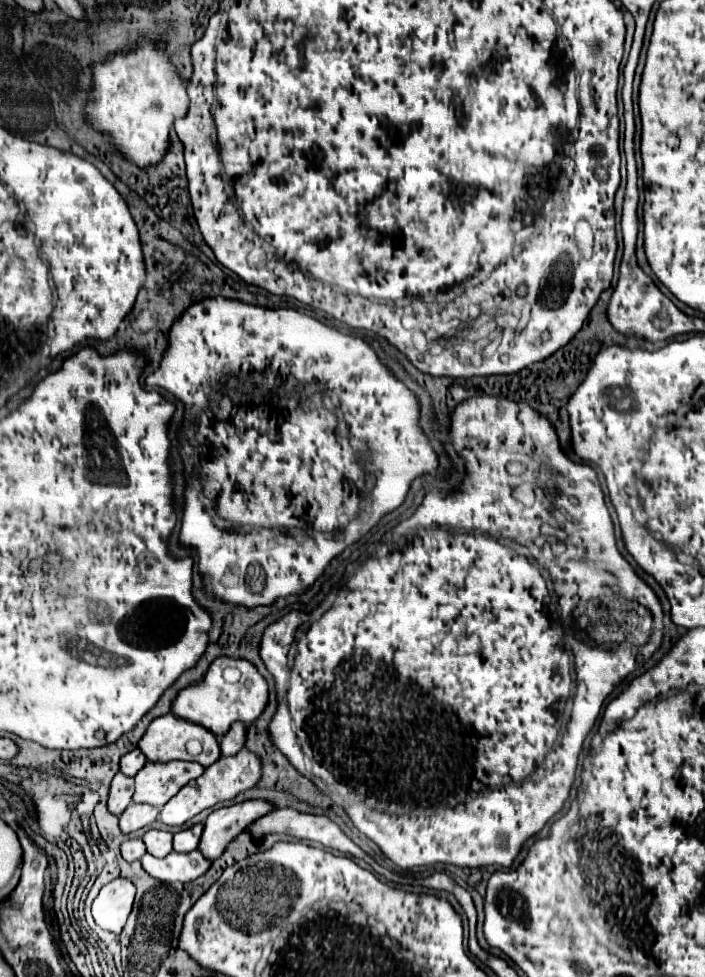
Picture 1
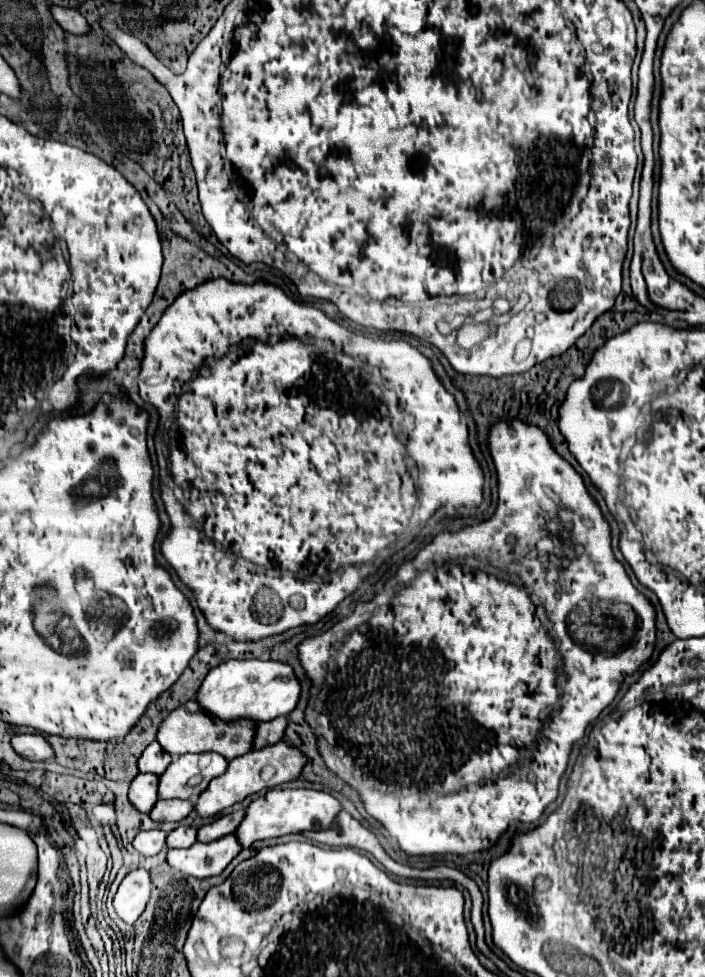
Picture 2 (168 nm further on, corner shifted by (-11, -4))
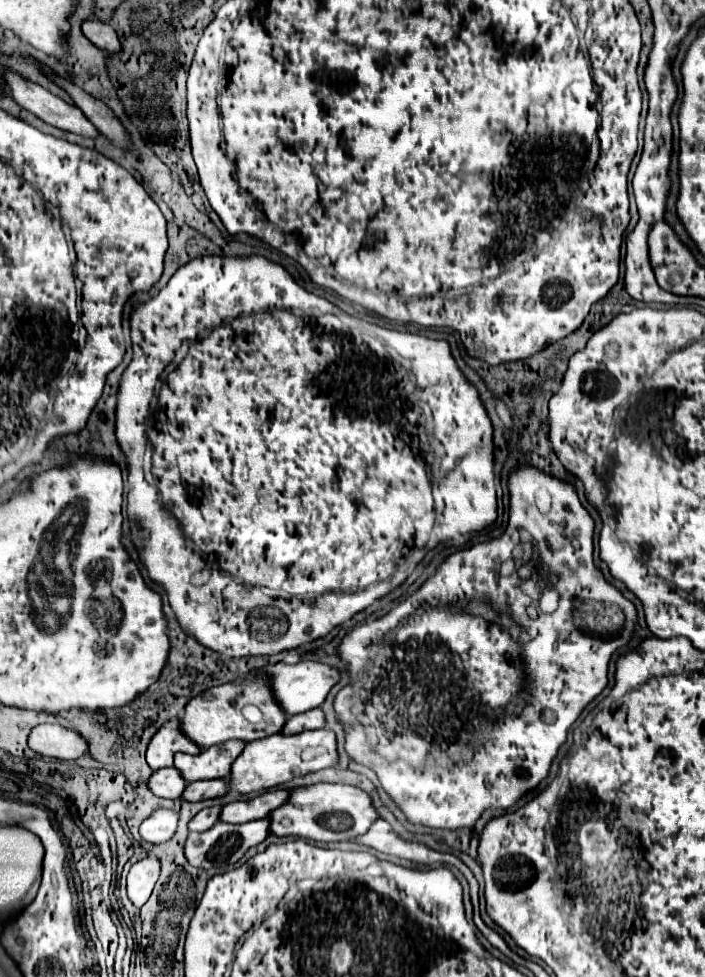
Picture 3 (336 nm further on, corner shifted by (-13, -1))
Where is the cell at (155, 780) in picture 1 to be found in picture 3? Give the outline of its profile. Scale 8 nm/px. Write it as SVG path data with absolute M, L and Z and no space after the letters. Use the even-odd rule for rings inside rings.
M227 741L203 749L199 755L177 753L175 769L179 771L185 783L223 779L229 775L229 765L237 759L243 747L245 745L241 745L241 741Z

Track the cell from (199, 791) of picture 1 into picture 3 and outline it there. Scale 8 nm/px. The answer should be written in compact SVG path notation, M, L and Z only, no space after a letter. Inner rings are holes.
M329 729L317 731L303 731L297 735L273 735L265 739L257 739L245 745L243 753L231 765L231 773L225 779L229 791L237 791L247 795L251 791L269 789L281 783L287 783L295 777L303 777L313 771L321 771L327 767L337 765L337 747L335 747L335 733Z

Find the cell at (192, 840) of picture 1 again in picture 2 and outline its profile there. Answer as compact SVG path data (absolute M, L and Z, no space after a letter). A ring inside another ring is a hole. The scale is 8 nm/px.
M239 810L239 816L237 814L227 814L227 816L221 816L205 826L199 828L199 834L197 834L197 840L199 842L211 842L211 840L217 840L219 836L225 836L229 832L235 832L235 828L241 824L245 816L245 810Z

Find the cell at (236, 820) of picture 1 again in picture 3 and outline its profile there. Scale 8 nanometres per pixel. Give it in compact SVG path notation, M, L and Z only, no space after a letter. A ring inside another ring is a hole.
M317 783L317 785L303 785L289 789L287 803L273 809L269 819L269 831L277 837L305 837L313 841L349 841L369 829L369 825L377 819L377 811L371 803L371 797L351 785L331 785L331 783Z

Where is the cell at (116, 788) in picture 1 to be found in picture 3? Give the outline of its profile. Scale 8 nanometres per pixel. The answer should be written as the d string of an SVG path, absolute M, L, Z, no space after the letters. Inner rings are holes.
M169 767L169 769L153 771L153 775L147 781L147 787L155 797L177 799L181 795L181 789L185 789L185 781L177 777L177 771L173 767Z

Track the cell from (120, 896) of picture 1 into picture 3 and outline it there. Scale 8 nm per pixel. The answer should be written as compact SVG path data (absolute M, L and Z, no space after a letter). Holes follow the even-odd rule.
M155 857L141 859L129 869L127 897L137 909L141 909L147 903L157 879L159 879L159 861Z

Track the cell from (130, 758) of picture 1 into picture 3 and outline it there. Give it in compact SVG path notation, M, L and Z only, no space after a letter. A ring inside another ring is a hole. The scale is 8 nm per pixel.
M179 719L167 721L151 739L147 747L147 763L151 769L161 769L161 767L173 767L173 757L175 753L189 753L197 755L201 747L193 745L181 729L179 729Z

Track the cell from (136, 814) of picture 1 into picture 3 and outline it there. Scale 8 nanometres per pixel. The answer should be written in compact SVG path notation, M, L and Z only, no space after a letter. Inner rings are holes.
M195 781L193 785L187 785L185 791L181 793L181 801L193 803L193 801L205 801L205 799L215 799L225 795L225 781Z

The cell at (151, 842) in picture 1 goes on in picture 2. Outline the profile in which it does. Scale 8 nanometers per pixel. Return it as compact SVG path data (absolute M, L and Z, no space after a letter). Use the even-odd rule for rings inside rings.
M179 826L167 836L169 848L189 848L197 842L197 828L193 826Z

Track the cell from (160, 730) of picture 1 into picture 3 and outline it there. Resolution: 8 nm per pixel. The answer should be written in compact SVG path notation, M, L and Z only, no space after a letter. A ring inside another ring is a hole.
M255 675L255 677L237 679L233 683L217 685L217 687L211 687L207 691L199 693L197 697L193 697L185 705L185 711L179 717L179 721L181 721L181 731L185 733L185 737L191 739L201 749L207 749L211 745L219 745L219 743L225 743L231 739L239 739L239 741L249 743L249 741L263 739L263 737L269 737L273 733L279 733L281 725L285 723L285 717L287 715L281 713L281 707L273 701L273 695L269 693L269 685L267 685L265 677ZM245 705L259 707L259 711L263 713L263 719L259 723L249 723L241 715L241 709Z

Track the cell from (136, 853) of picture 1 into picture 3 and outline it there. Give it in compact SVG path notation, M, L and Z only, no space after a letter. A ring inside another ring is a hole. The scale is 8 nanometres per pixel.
M157 809L157 813L151 813L139 827L139 833L143 841L159 845L173 837L177 829L177 813L169 809Z

